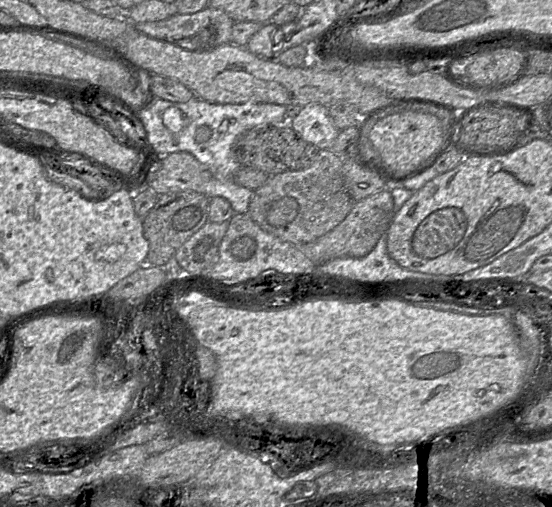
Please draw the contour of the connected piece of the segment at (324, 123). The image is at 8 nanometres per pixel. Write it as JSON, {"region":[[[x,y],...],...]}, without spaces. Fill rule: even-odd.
{"region":[[[318,103],[303,106],[300,113],[290,120],[290,127],[319,150],[332,149],[340,133],[329,115],[328,107]]]}

